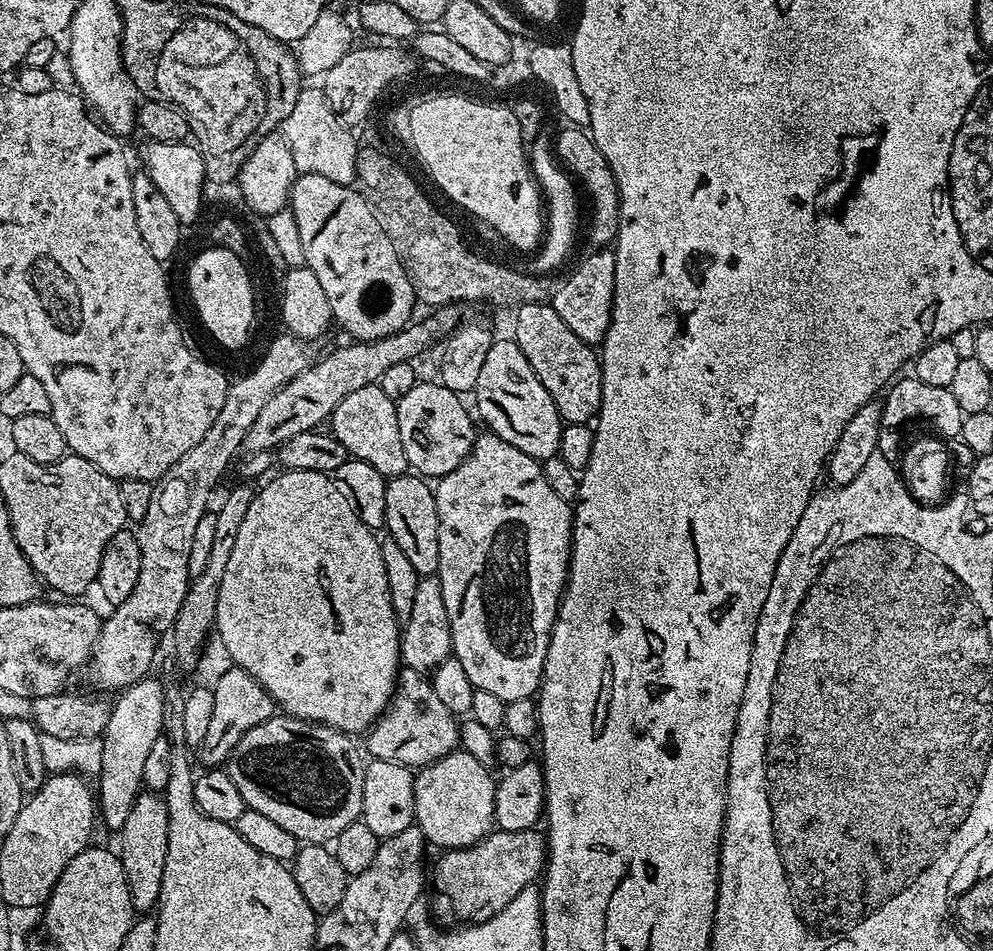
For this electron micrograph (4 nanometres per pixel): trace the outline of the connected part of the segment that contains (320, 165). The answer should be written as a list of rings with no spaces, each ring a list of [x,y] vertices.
[[[301,87],[294,102],[294,110],[290,110],[290,114],[284,119],[282,131],[293,151],[294,164],[300,174],[318,174],[322,178],[330,178],[330,182],[346,185],[355,181],[358,144],[352,141],[352,136],[348,133],[351,131],[336,115],[319,87]]]

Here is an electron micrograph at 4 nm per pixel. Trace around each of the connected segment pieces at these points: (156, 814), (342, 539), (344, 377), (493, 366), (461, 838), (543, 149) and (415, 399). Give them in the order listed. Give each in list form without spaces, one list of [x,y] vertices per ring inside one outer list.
[[[147,790],[141,791],[134,802],[134,810],[130,810],[126,822],[118,829],[118,836],[121,844],[118,855],[126,874],[132,907],[140,914],[151,913],[157,907],[160,898],[162,870],[166,870],[168,811],[163,795]]]
[[[301,468],[284,470],[281,473],[281,476],[274,477],[264,489],[261,487],[257,491],[254,502],[250,502],[250,510],[246,510],[246,518],[242,518],[238,538],[234,538],[234,550],[230,554],[230,562],[226,562],[226,570],[218,586],[214,628],[217,633],[220,631],[220,640],[224,643],[229,658],[232,659],[229,661],[235,667],[246,670],[259,681],[276,699],[277,709],[281,713],[297,716],[299,720],[315,720],[321,724],[328,724],[339,732],[364,734],[392,703],[392,694],[396,691],[398,683],[398,673],[402,668],[400,659],[402,624],[396,619],[394,606],[390,606],[390,586],[386,586],[386,566],[382,563],[380,540],[377,533],[362,522],[355,505],[349,499],[348,492],[329,473]]]
[[[441,304],[429,320],[409,323],[408,327],[381,340],[361,340],[347,342],[341,348],[333,350],[329,356],[320,361],[309,363],[302,374],[298,374],[290,382],[286,382],[262,406],[258,418],[246,430],[243,451],[251,454],[258,451],[273,451],[279,449],[284,441],[294,438],[294,434],[313,431],[317,426],[329,419],[332,411],[346,398],[346,394],[354,394],[354,390],[362,390],[362,386],[380,383],[382,370],[394,366],[397,362],[409,362],[412,356],[420,356],[436,339],[451,336],[460,327],[460,304]]]
[[[493,339],[490,354],[486,354],[486,362],[478,373],[478,382],[474,389],[476,396],[475,411],[489,424],[491,435],[510,442],[510,446],[518,446],[522,454],[530,454],[530,458],[541,462],[557,455],[560,450],[560,429],[562,421],[554,406],[554,398],[538,382],[538,374],[534,374],[534,366],[526,362],[526,354],[517,346],[515,339]]]
[[[457,750],[446,754],[446,758],[438,758],[438,762],[428,764],[415,773],[414,782],[414,821],[415,827],[422,830],[425,841],[439,850],[469,848],[483,840],[494,828],[494,794],[496,780],[491,776],[489,765],[478,762],[478,758]]]
[[[540,131],[530,147],[530,167],[540,189],[543,207],[546,209],[546,227],[540,247],[528,258],[532,260],[522,264],[523,271],[529,276],[548,276],[555,268],[563,266],[564,259],[572,252],[572,243],[576,240],[576,223],[580,220],[580,208],[576,205],[577,185],[573,177],[558,163],[554,155],[553,137],[551,135],[548,137],[547,134],[547,131]]]
[[[418,382],[410,394],[396,401],[398,434],[402,434],[402,450],[406,450],[409,469],[425,478],[439,478],[464,461],[478,435],[472,425],[473,413],[464,409],[459,395],[439,382]]]

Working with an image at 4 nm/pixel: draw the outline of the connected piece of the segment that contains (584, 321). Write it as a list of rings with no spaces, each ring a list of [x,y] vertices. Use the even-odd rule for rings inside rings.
[[[611,247],[589,251],[589,256],[565,278],[553,291],[551,306],[558,310],[558,318],[582,338],[582,342],[598,346],[604,341],[606,330],[612,321],[612,299],[614,298],[615,251]]]

